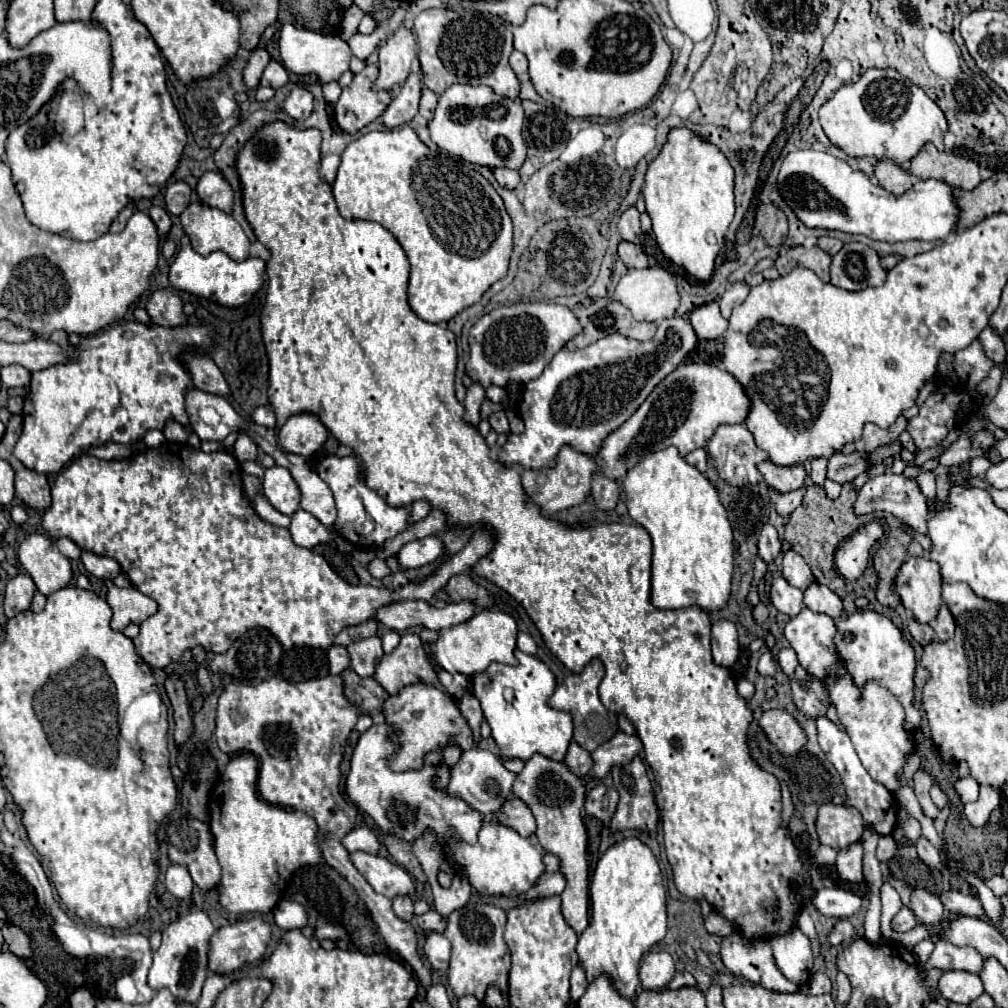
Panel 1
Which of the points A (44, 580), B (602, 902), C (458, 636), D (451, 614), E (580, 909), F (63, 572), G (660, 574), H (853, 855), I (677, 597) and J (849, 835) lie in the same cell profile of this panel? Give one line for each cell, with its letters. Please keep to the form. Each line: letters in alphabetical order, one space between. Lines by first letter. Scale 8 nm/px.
A F
B
C
D
E
G I
H
J

